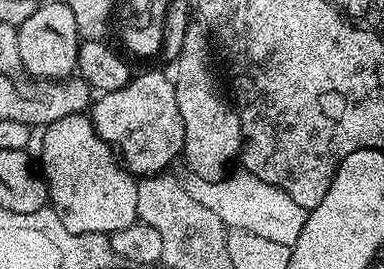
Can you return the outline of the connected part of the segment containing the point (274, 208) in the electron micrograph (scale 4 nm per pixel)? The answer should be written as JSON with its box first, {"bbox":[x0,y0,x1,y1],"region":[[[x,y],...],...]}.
{"bbox":[173,164,308,245],"region":[[[179,164],[174,167],[173,174],[189,198],[208,207],[221,218],[224,227],[232,231],[258,234],[261,238],[272,239],[282,245],[295,245],[307,221],[308,209],[298,206],[289,194],[285,194],[279,187],[262,182],[261,178],[247,169],[241,168],[238,171],[232,171],[220,180],[206,180],[193,174],[186,165]]]}

